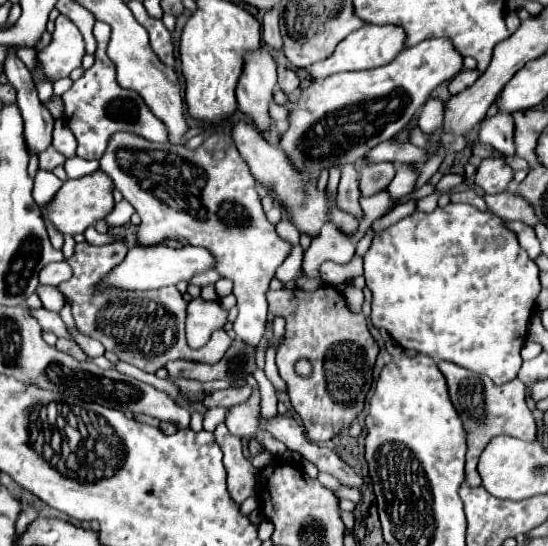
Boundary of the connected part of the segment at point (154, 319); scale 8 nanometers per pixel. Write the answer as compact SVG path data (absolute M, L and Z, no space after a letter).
M78 243L72 259L68 261L74 269L70 281L62 283L58 291L66 297L72 307L72 317L76 329L92 339L98 339L106 351L114 351L124 357L128 353L128 363L136 363L136 357L152 363L152 371L158 371L168 361L194 359L200 363L216 363L230 347L232 339L226 331L214 331L210 341L200 349L190 349L184 335L186 321L186 299L176 287L160 287L156 291L120 291L104 289L102 279L126 257L128 247L124 243L112 243L106 247L94 247L90 243Z

